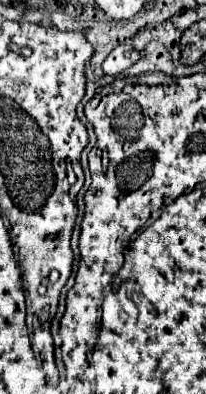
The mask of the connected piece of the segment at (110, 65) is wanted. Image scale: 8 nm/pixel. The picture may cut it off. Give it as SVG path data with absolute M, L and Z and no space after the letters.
M126 45L126 47L116 47L102 63L102 71L104 75L120 75L124 69L128 69L130 65L134 65L138 61L138 53Z

